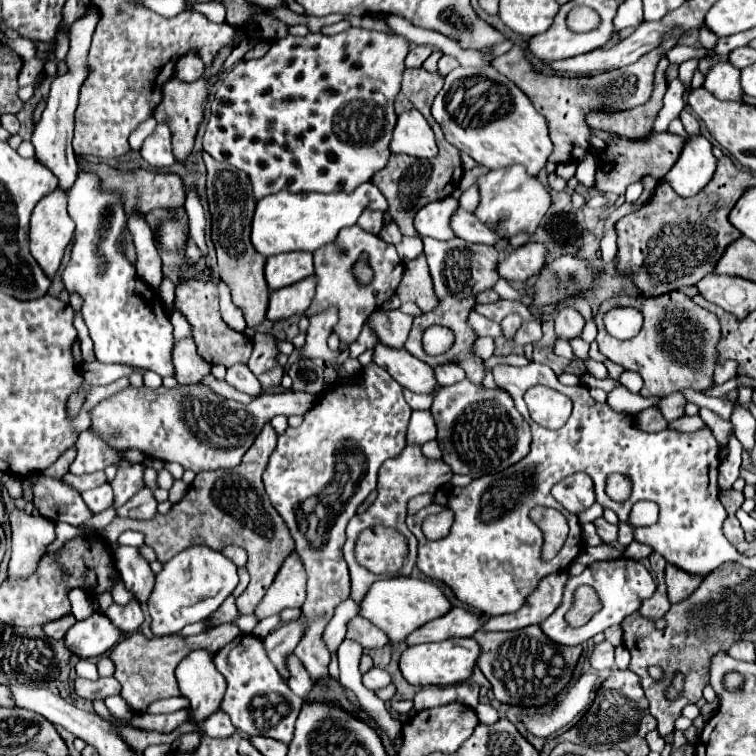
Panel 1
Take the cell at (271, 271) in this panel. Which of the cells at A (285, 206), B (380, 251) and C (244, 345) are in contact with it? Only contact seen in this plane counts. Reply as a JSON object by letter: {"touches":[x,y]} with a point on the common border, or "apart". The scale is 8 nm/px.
{"A":{"touches":[289,251]},"B":{"touches":[313,262]},"C":"apart"}

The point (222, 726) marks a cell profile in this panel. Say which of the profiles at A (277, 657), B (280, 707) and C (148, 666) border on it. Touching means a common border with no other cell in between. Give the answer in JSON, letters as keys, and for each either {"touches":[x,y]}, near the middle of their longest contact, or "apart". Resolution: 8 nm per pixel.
{"A":"apart","B":{"touches":[229,719]},"C":"apart"}

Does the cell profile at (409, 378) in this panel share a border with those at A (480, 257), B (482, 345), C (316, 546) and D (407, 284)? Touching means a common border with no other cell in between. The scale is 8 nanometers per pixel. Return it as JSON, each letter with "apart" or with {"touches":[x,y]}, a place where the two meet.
{"A":{"touches":[417,358]},"B":"apart","C":{"touches":[388,374]},"D":"apart"}

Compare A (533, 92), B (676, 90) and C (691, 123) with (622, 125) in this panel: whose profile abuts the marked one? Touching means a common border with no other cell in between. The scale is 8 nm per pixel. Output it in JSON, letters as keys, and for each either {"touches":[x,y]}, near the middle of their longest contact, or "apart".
{"A":{"touches":[629,108]},"B":{"touches":[661,106]},"C":"apart"}

